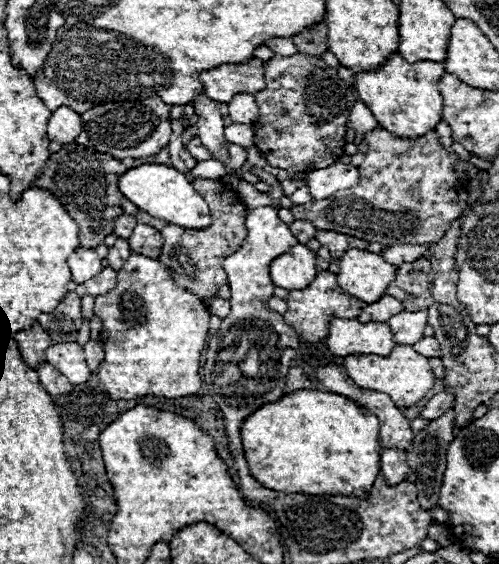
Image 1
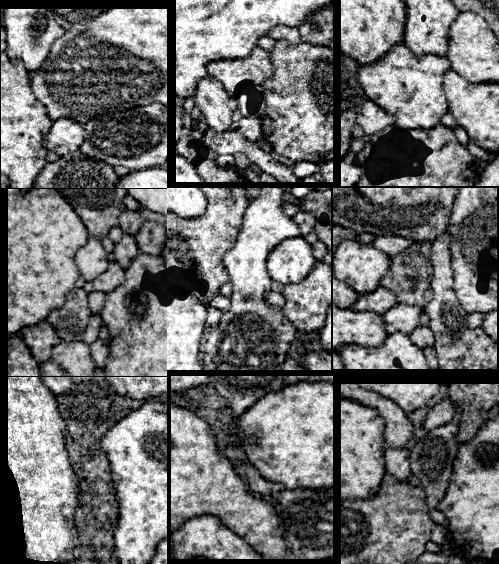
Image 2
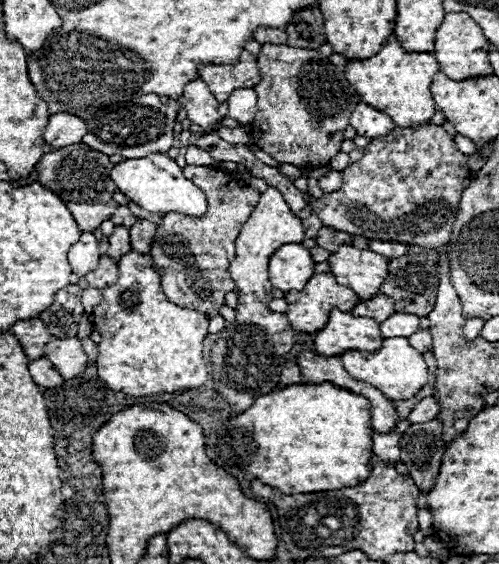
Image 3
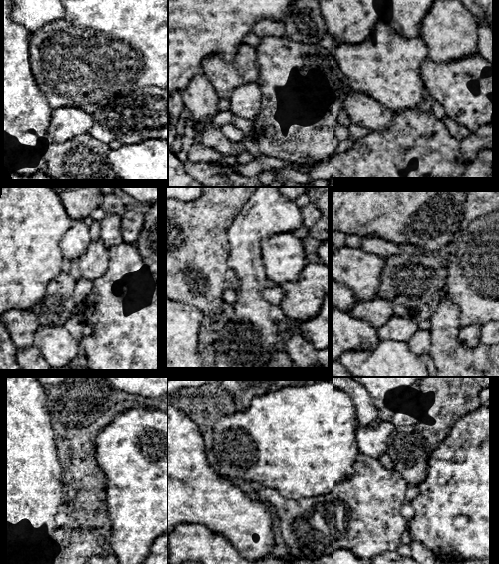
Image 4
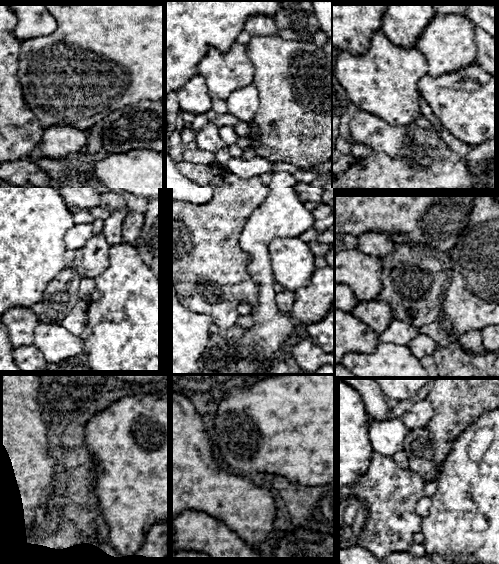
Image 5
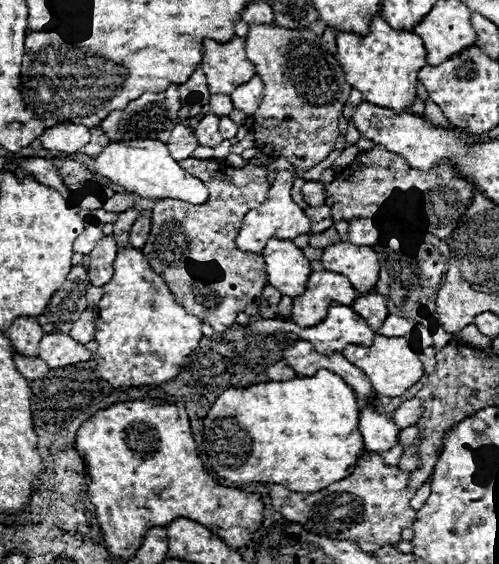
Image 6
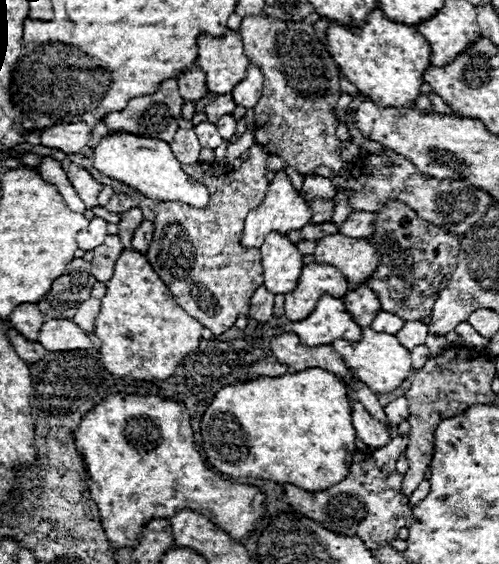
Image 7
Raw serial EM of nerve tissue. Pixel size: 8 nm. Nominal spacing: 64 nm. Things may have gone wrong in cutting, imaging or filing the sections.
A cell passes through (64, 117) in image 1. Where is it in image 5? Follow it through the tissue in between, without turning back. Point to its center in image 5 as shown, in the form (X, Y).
(59, 140)

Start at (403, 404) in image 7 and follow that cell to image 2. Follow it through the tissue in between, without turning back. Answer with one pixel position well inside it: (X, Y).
(441, 414)

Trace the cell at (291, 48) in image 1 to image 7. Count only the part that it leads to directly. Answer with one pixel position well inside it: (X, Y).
(250, 3)

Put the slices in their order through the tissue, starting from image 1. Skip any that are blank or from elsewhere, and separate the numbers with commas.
1, 2, 3, 4, 5, 6, 7

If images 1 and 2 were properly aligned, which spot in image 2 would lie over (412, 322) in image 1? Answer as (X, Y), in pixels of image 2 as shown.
(410, 315)

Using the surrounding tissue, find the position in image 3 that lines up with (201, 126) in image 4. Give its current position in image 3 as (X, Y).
(199, 128)

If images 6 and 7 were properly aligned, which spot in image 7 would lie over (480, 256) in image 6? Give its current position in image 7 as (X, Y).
(487, 256)

